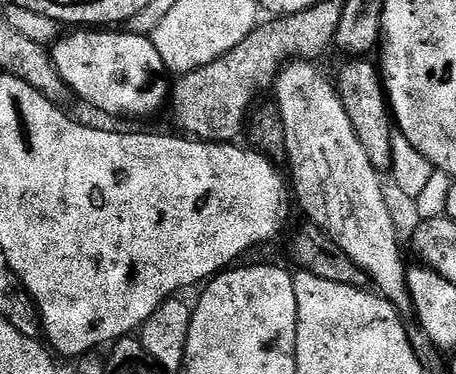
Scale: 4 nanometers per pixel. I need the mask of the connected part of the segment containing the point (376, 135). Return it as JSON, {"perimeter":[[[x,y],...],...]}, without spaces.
{"perimeter":[[[347,58],[347,61],[339,68],[337,77],[337,89],[340,100],[344,104],[349,121],[353,124],[353,130],[361,140],[369,161],[380,174],[391,172],[393,162],[393,113],[389,107],[389,101],[385,91],[385,81],[380,69],[370,64],[367,58]]]}

